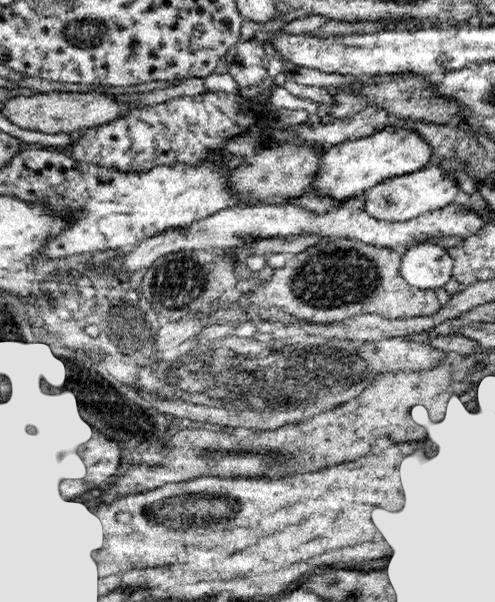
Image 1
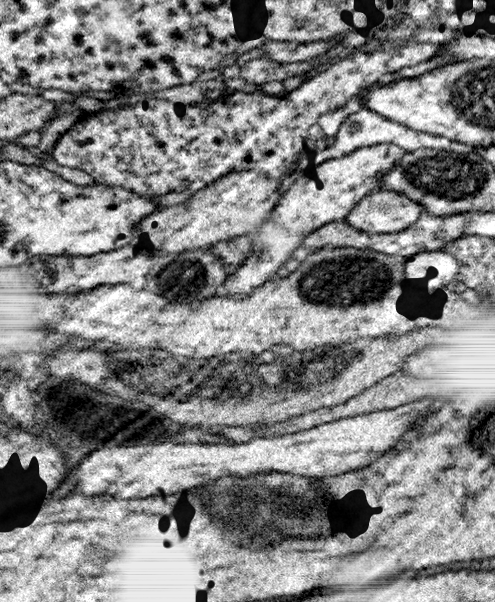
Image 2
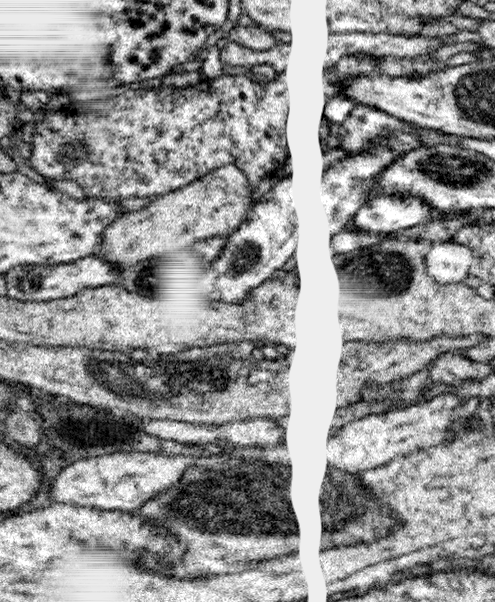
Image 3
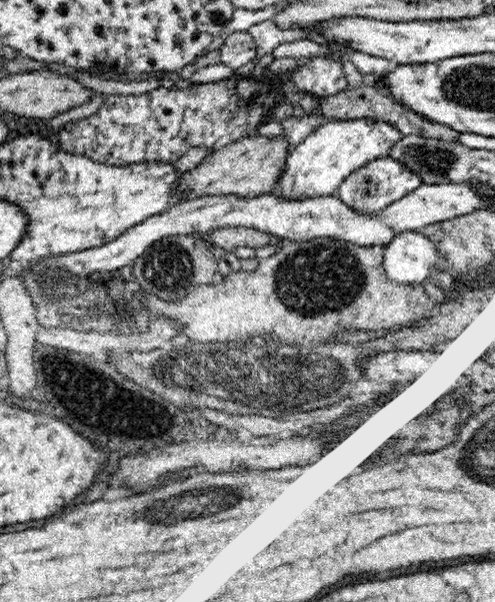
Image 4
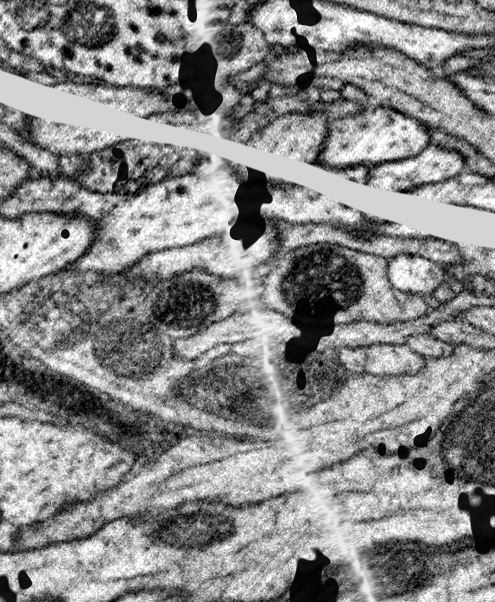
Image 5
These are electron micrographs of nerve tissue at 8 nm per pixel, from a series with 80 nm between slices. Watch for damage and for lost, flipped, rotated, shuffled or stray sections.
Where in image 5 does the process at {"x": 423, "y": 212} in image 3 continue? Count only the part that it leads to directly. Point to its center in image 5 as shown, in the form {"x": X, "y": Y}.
{"x": 434, "y": 166}

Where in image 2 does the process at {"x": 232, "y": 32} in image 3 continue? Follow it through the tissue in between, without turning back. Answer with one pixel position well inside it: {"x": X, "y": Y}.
{"x": 283, "y": 53}

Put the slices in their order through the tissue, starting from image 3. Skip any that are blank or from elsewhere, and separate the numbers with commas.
3, 2, 4, 1, 5

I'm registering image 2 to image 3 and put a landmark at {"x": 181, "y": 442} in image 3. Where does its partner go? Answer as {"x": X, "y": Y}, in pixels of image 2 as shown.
{"x": 203, "y": 438}

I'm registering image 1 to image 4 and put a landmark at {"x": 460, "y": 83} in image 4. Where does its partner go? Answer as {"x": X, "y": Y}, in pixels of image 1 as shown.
{"x": 489, "y": 91}

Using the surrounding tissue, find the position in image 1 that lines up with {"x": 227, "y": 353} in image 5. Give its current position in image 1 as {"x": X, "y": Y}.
{"x": 217, "y": 338}

